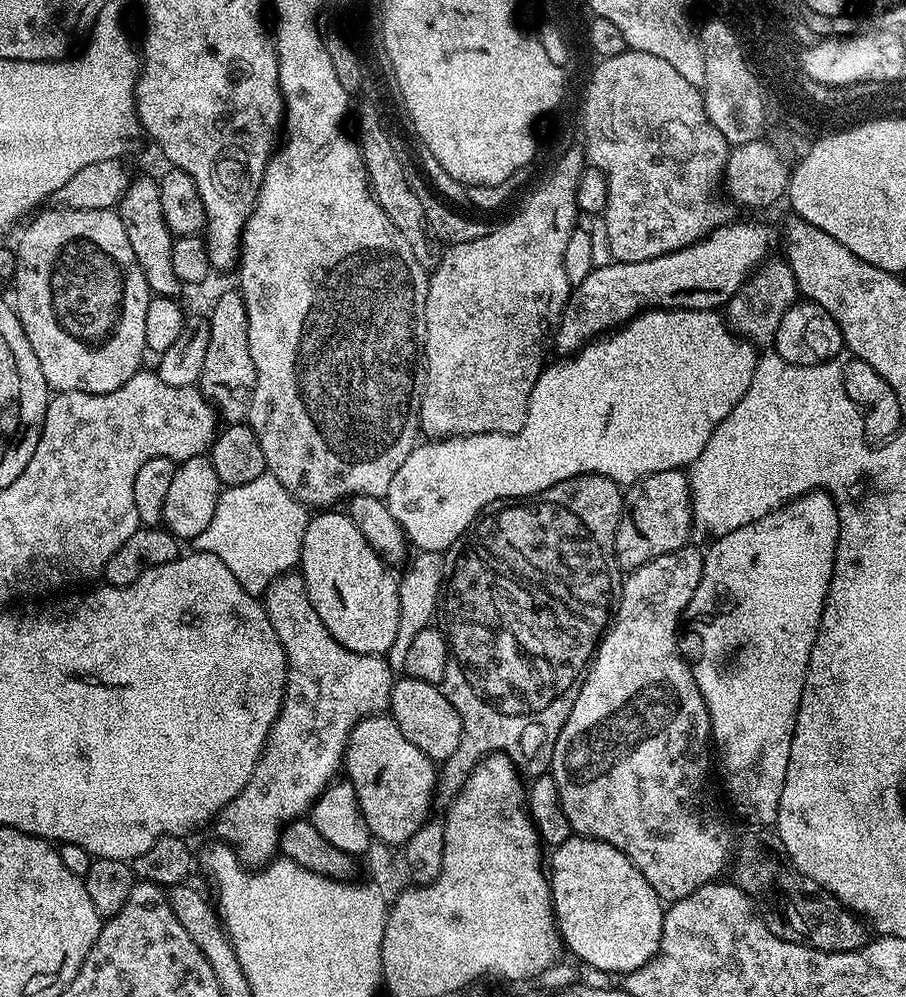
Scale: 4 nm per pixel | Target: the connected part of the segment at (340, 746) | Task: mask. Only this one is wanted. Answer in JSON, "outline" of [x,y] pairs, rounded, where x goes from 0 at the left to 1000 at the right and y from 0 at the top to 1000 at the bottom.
{"outline":[[[330,573],[316,574],[296,587],[289,596],[289,605],[298,620],[298,628],[302,628],[302,636],[307,636],[318,661],[313,703],[296,737],[291,754],[285,760],[285,768],[280,768],[276,784],[272,784],[263,800],[249,807],[236,822],[238,835],[243,838],[240,840],[257,851],[270,869],[290,869],[306,858],[310,829],[320,822],[332,821],[359,790],[372,781],[380,765],[380,753],[384,751],[384,737],[405,718],[417,718],[429,713],[435,685],[434,670],[424,658],[387,654],[366,639],[351,612],[347,612],[342,604],[336,579]]]}

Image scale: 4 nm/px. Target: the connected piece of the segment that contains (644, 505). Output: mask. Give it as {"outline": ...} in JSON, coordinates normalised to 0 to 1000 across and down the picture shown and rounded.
{"outline":[[[745,469],[726,475],[710,477],[691,489],[691,518],[698,521],[698,530],[706,537],[706,550],[693,550],[682,561],[690,571],[706,569],[722,558],[746,554],[760,545],[764,537],[764,497],[759,494],[758,472]]]}

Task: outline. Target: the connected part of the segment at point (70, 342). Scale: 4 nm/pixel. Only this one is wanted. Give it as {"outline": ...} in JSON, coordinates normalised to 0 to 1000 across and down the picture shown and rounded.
{"outline":[[[57,207],[54,213],[43,213],[30,222],[31,226],[25,226],[22,246],[15,249],[18,317],[24,323],[33,351],[38,351],[38,359],[42,359],[46,367],[54,390],[116,397],[156,372],[158,365],[155,364],[164,352],[161,313],[166,294],[157,267],[152,267],[152,259],[148,259],[148,247],[143,247],[143,239],[139,239],[139,227],[135,227],[131,212]]]}

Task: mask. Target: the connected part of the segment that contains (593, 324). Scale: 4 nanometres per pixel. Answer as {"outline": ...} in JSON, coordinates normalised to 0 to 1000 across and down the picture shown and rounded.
{"outline":[[[821,221],[818,225],[805,223],[795,229],[787,229],[776,241],[768,241],[762,247],[731,255],[726,259],[715,259],[713,263],[672,263],[655,269],[642,283],[630,290],[627,305],[623,308],[616,328],[611,333],[611,349],[618,355],[640,352],[655,339],[666,338],[677,331],[699,321],[705,313],[716,309],[752,309],[753,311],[795,311],[807,301],[808,296],[821,286],[828,274],[838,269],[853,256],[852,244],[859,237],[843,225],[834,221]]]}

